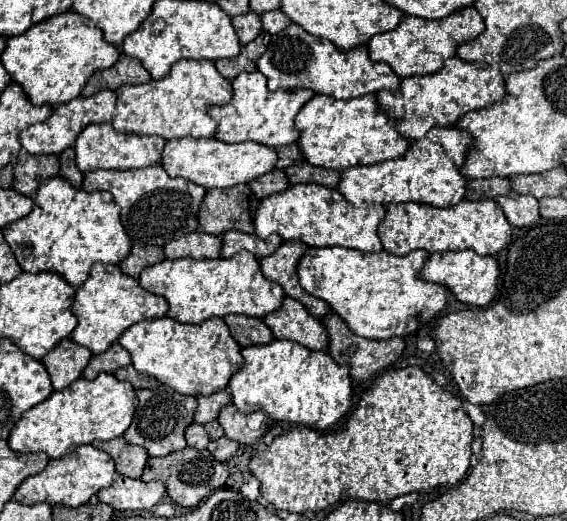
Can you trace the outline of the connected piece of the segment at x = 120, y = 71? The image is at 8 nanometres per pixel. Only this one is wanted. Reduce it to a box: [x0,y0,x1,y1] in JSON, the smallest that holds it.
[82,53,152,97]

